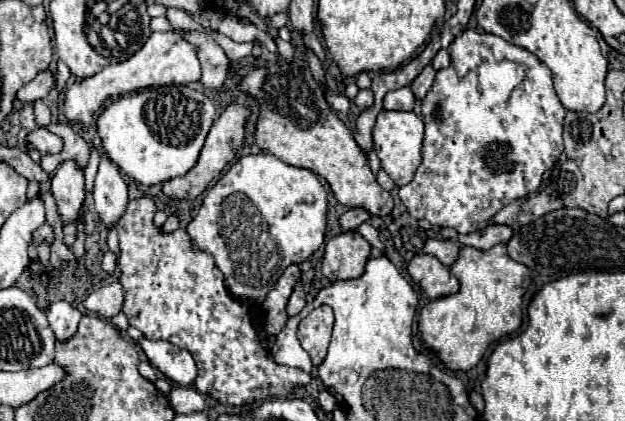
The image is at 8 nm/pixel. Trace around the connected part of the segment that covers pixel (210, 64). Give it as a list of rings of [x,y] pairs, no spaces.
[[[178,31],[182,35],[182,39],[190,45],[196,45],[198,49],[198,59],[202,65],[202,77],[200,77],[200,85],[210,89],[210,91],[218,91],[222,89],[228,69],[230,69],[230,61],[224,53],[224,49],[220,45],[216,45],[214,37],[208,31]]]

